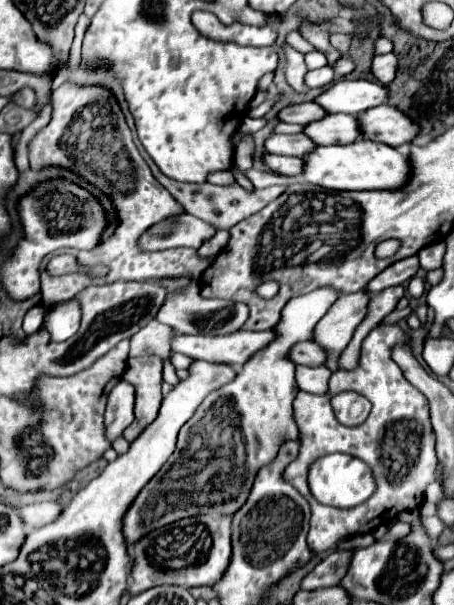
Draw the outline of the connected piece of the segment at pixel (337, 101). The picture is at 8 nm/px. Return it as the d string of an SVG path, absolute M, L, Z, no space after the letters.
M341 79L331 83L319 97L315 97L315 103L321 105L327 113L349 113L357 115L365 109L377 107L385 103L387 89L373 81L349 81Z

